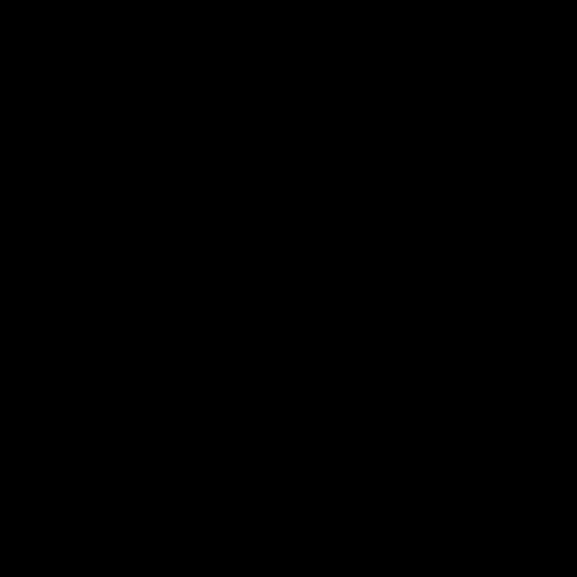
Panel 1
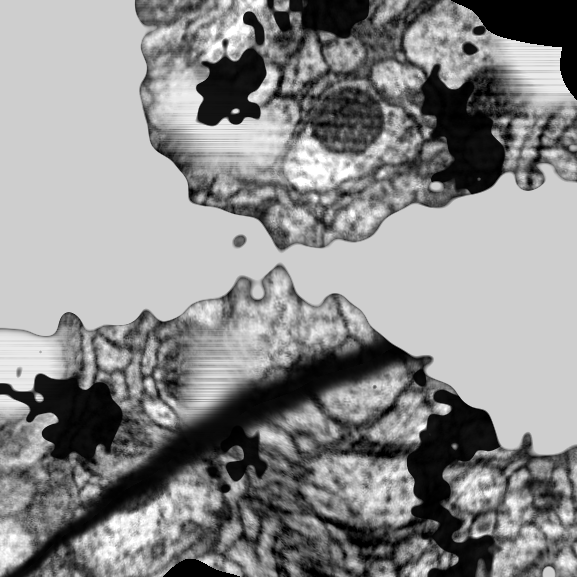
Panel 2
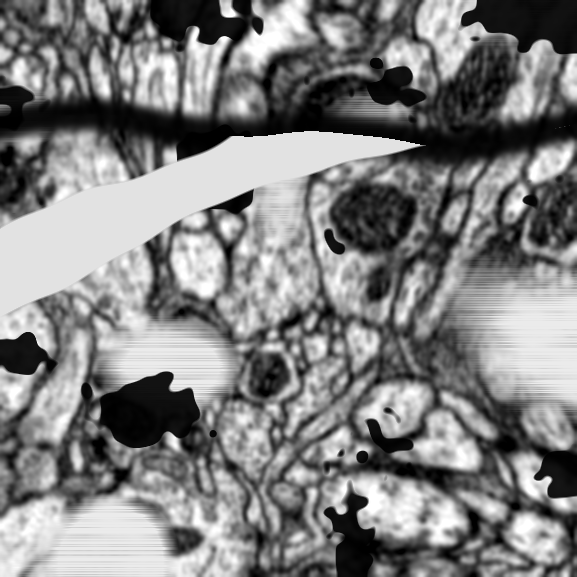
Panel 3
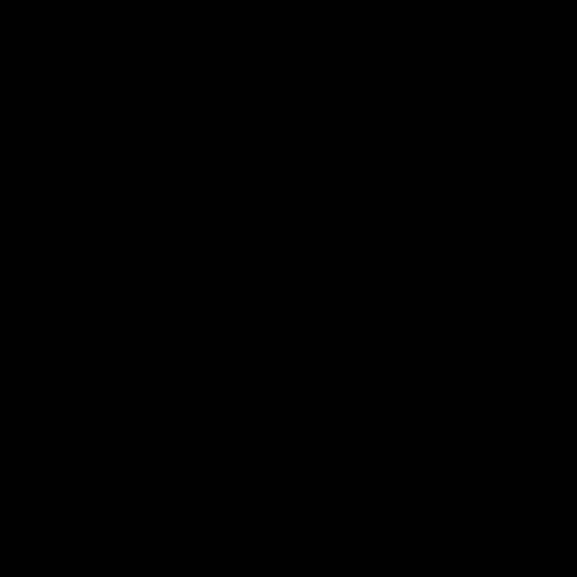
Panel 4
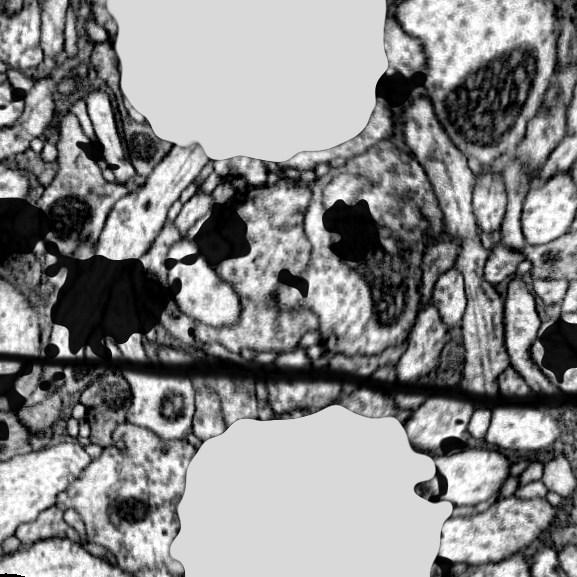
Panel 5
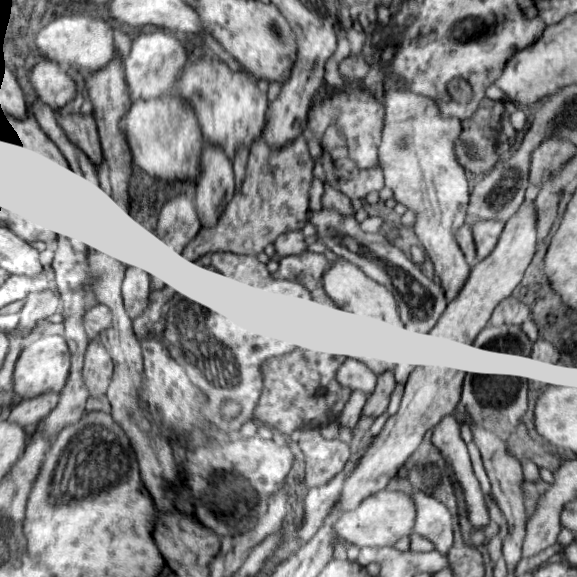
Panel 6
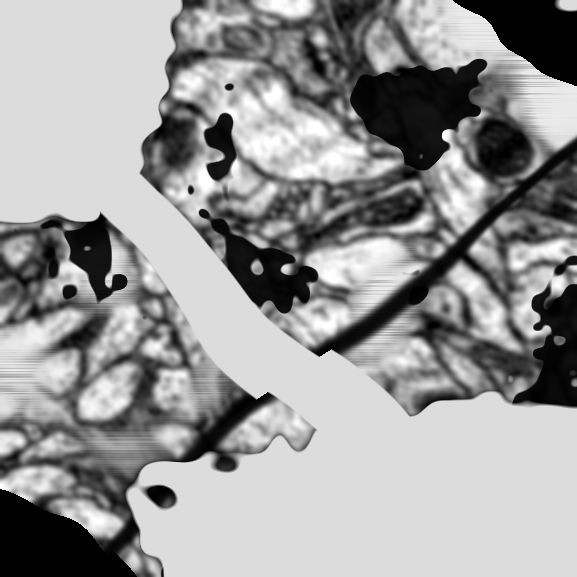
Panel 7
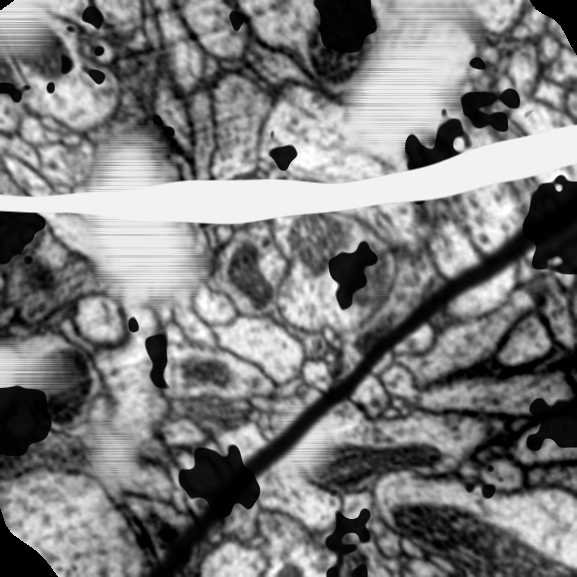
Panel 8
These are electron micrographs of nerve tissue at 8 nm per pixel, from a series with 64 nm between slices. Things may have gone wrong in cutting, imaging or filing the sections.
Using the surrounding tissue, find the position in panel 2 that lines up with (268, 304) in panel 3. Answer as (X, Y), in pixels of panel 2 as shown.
(279, 354)

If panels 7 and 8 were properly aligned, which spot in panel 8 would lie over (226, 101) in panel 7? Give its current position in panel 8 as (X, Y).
(292, 475)

